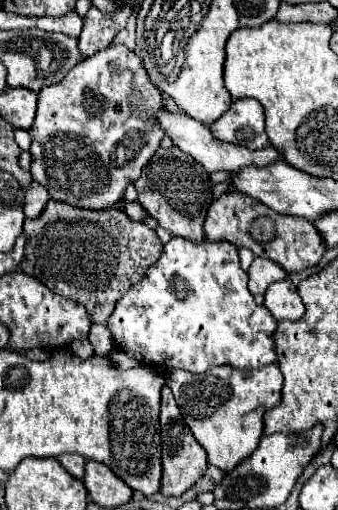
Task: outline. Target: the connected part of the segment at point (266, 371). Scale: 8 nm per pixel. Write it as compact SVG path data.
M266 364L258 370L214 366L202 374L176 368L166 376L166 384L172 388L176 404L194 438L206 450L208 462L222 472L230 472L242 458L256 450L264 428L262 416L268 408L278 406L282 382L284 378L278 364Z

